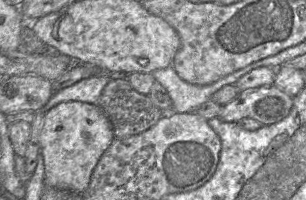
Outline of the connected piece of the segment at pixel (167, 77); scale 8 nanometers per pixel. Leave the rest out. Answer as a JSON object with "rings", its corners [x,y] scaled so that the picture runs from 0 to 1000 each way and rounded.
{"rings":[[[853,300],[771,350],[693,420],[663,430],[605,410],[578,375],[565,330],[510,350],[497,370],[510,410],[546,450],[562,500],[565,570],[592,570],[637,560],[716,445],[739,425],[765,425],[794,375],[846,335],[859,335]]]}

